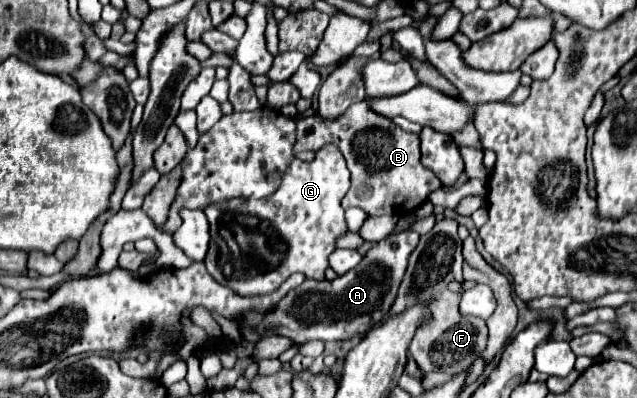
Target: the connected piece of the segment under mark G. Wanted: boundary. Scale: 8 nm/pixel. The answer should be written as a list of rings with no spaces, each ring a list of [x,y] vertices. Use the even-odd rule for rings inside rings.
[[[323,146],[313,162],[303,162],[303,160],[291,162],[279,190],[269,198],[239,202],[239,204],[217,202],[207,206],[205,214],[211,224],[211,246],[205,260],[207,270],[217,282],[225,284],[239,296],[271,294],[293,272],[301,272],[305,274],[305,278],[311,280],[325,280],[325,270],[329,268],[329,254],[337,248],[337,240],[349,232],[345,222],[345,208],[341,206],[341,200],[347,194],[347,190],[349,190],[349,170],[343,154],[335,146]],[[221,206],[227,208],[223,214],[221,214]]]

